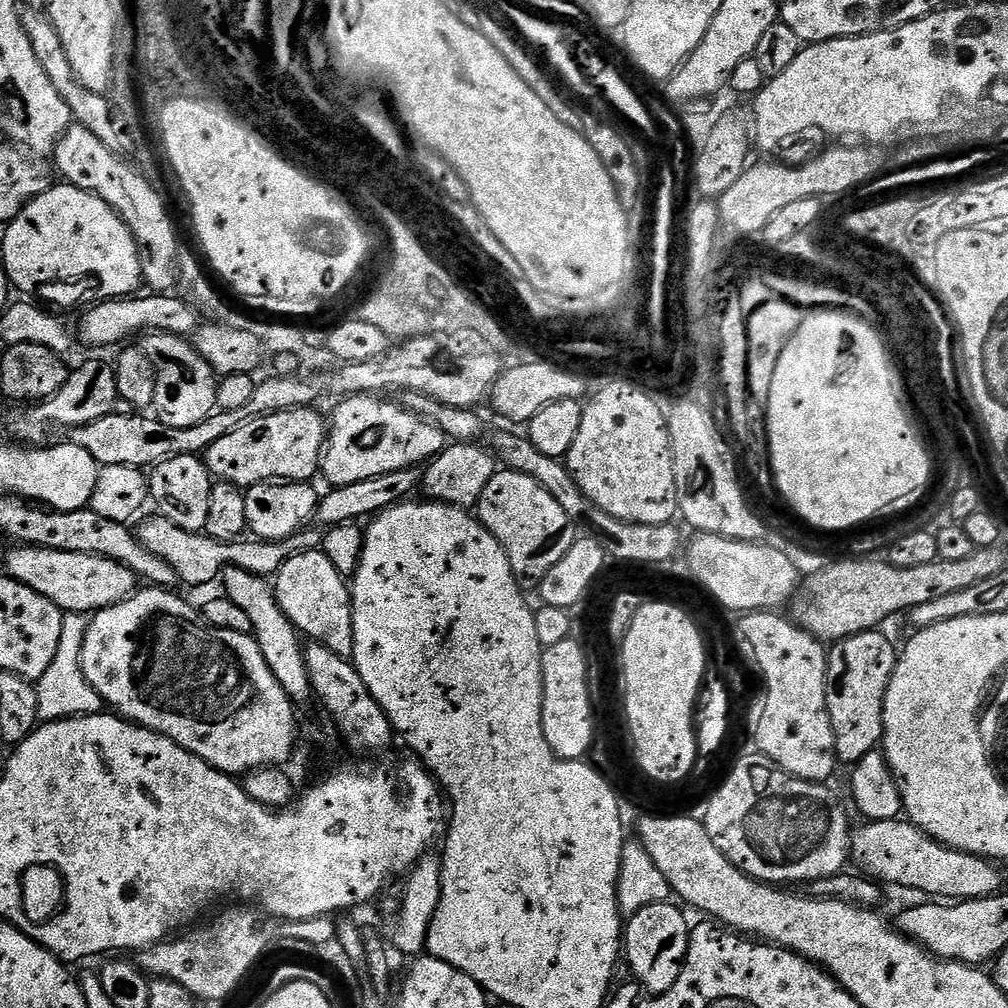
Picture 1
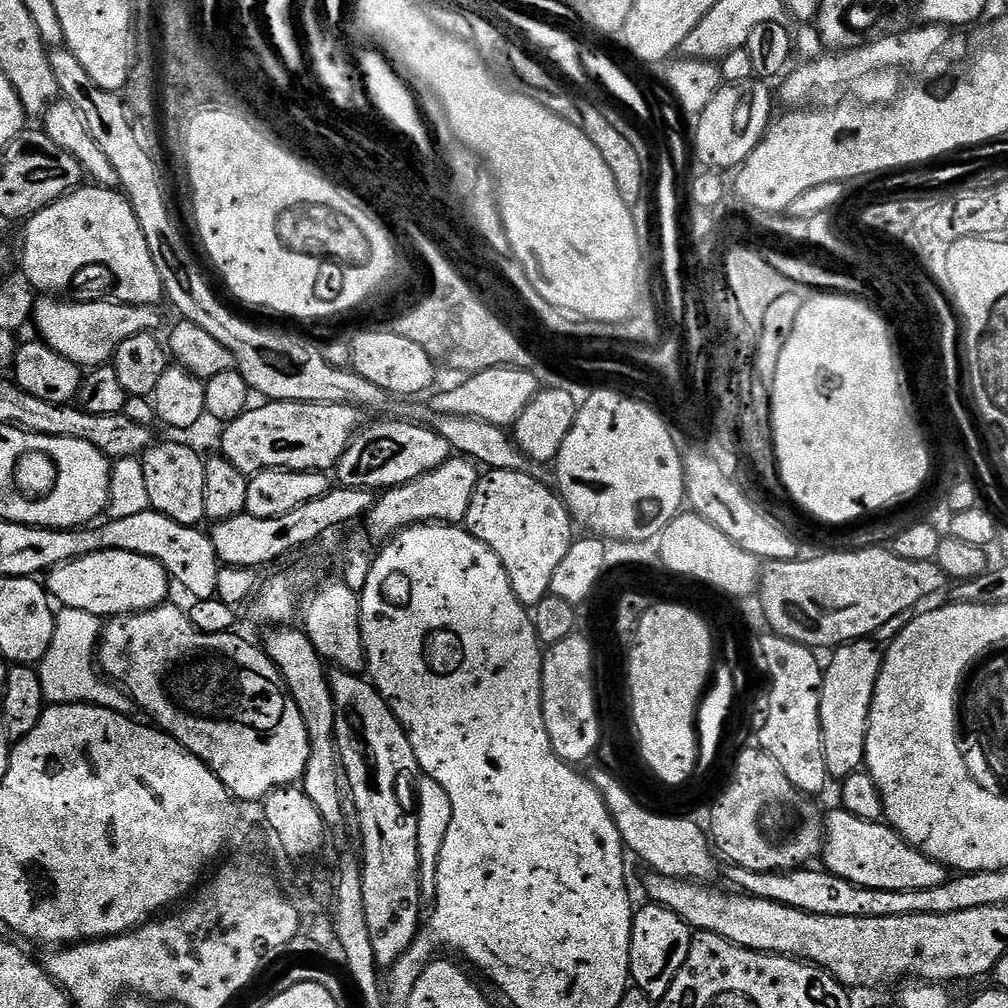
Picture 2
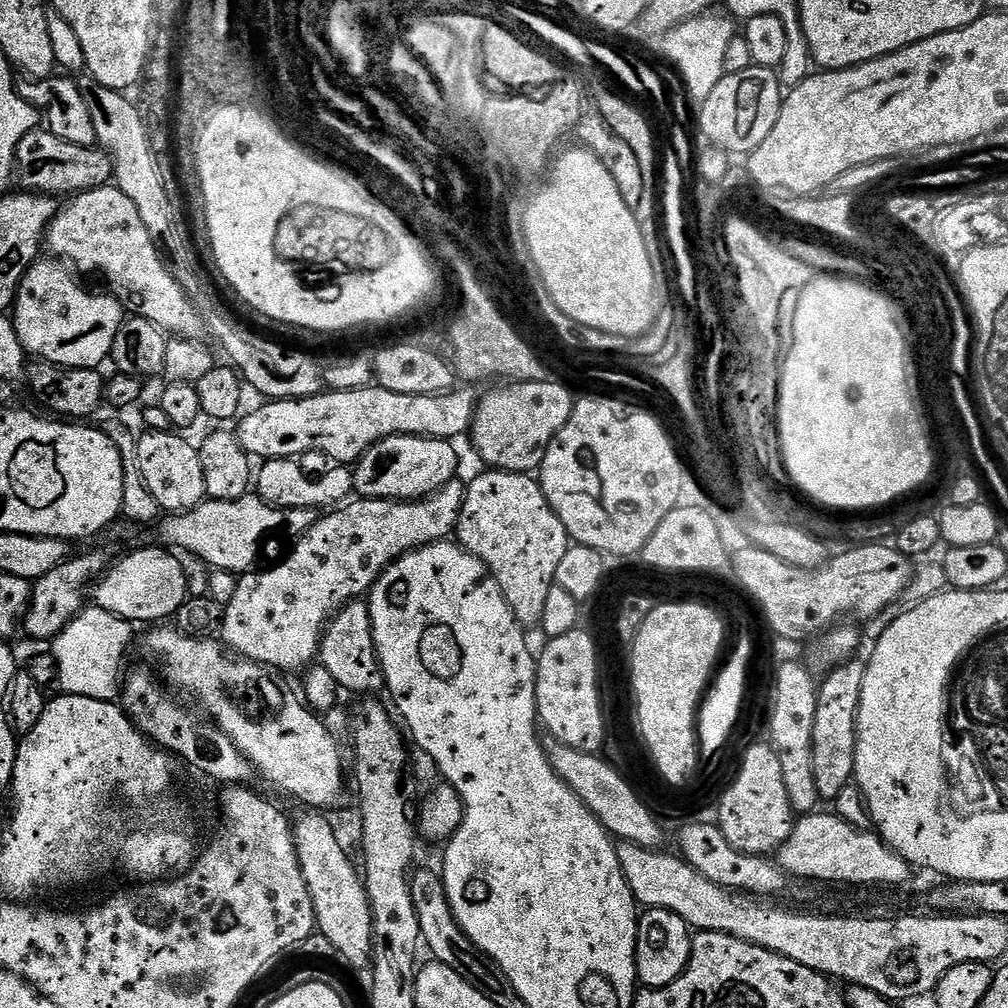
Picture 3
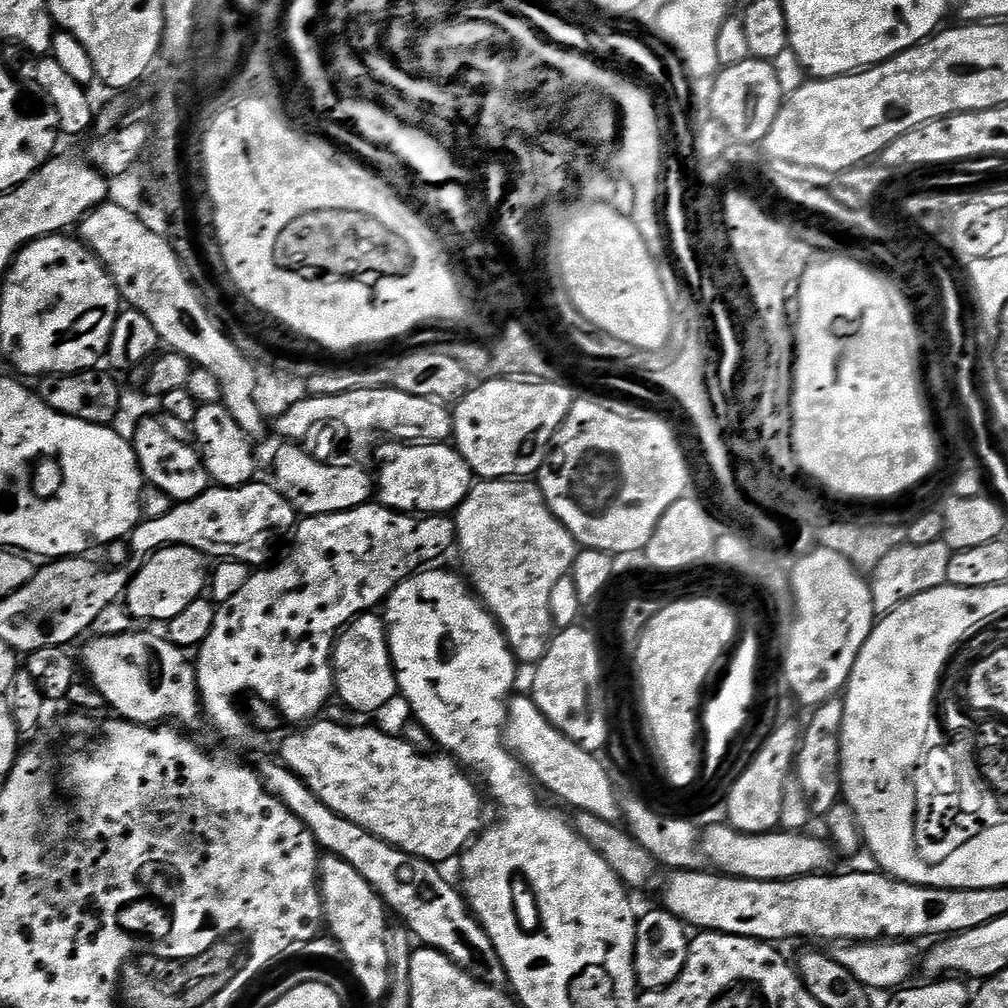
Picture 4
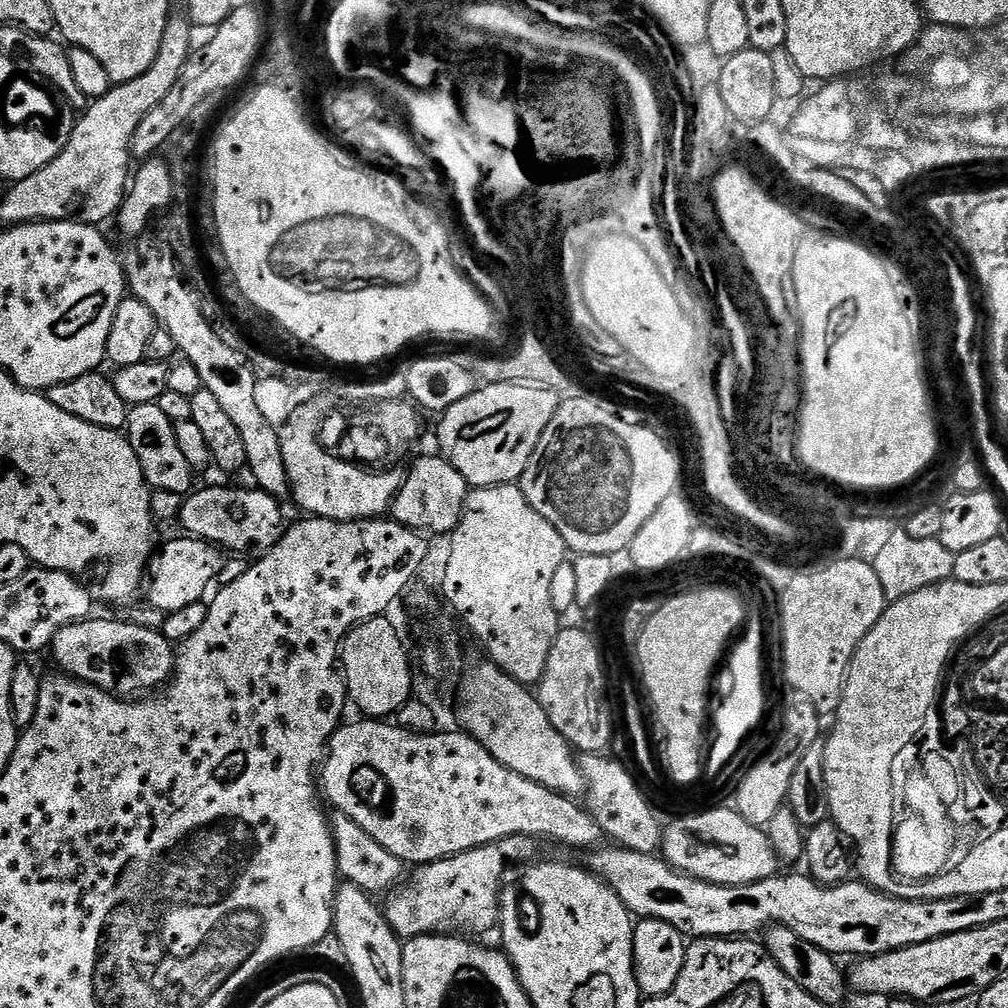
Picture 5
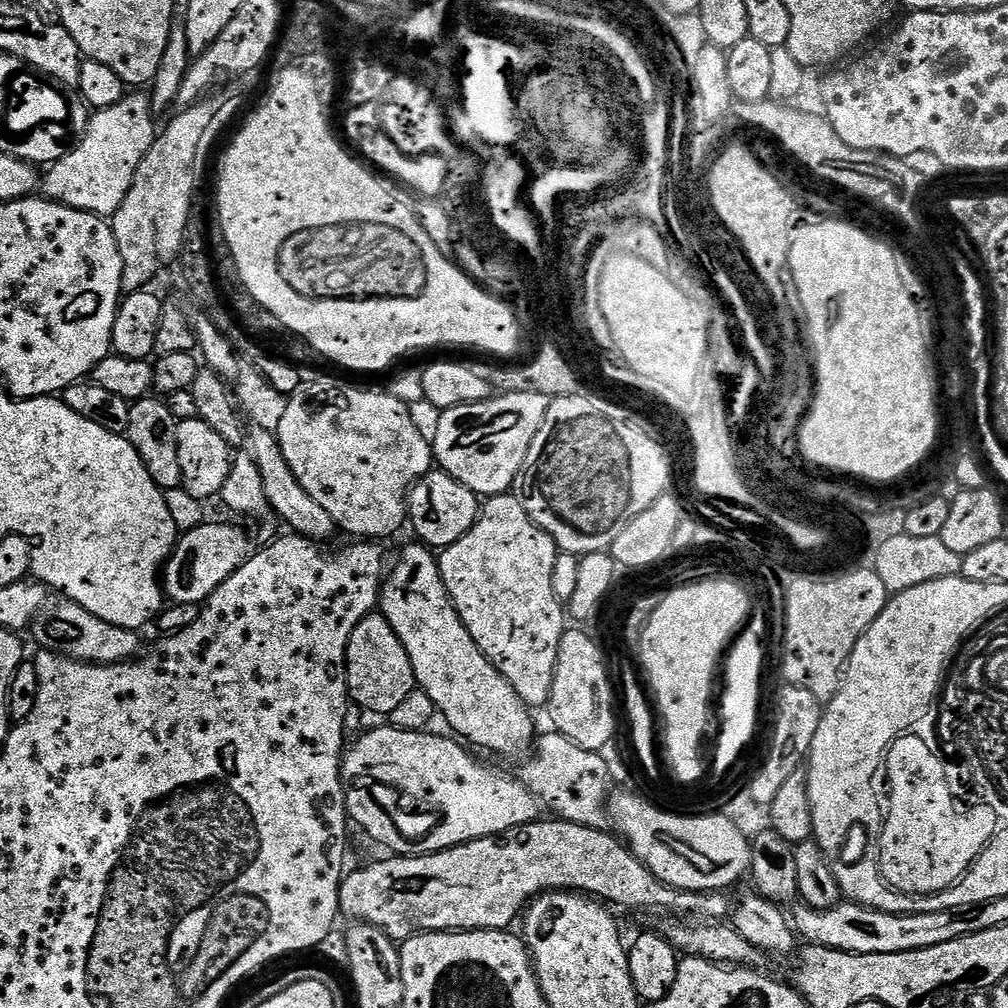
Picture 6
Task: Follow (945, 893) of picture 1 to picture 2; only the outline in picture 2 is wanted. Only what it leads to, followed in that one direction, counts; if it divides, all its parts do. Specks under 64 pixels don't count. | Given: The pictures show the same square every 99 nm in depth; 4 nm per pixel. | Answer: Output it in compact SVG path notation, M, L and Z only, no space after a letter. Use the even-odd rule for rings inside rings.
M843 810L827 813L823 860L830 874L870 890L930 890L950 879L948 868L909 845L895 828L884 822L866 822Z

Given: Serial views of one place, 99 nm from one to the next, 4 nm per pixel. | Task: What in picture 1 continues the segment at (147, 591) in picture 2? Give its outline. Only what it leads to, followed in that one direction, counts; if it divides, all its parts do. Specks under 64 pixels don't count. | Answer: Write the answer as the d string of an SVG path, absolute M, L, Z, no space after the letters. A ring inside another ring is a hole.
M16 546L13 549L8 556L7 575L50 598L50 602L58 605L65 614L95 614L102 608L120 604L138 588L138 578L132 571L105 556L59 552L35 546Z

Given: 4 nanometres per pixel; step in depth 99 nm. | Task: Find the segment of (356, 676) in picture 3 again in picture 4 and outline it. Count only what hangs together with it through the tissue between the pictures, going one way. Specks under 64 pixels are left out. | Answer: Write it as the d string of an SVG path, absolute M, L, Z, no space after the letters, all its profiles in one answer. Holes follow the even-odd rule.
M375 611L365 612L348 623L347 628L336 637L336 647L332 649L332 675L334 692L348 708L356 712L380 712L392 699L397 699L396 671L392 665L392 655L388 645L388 629Z

